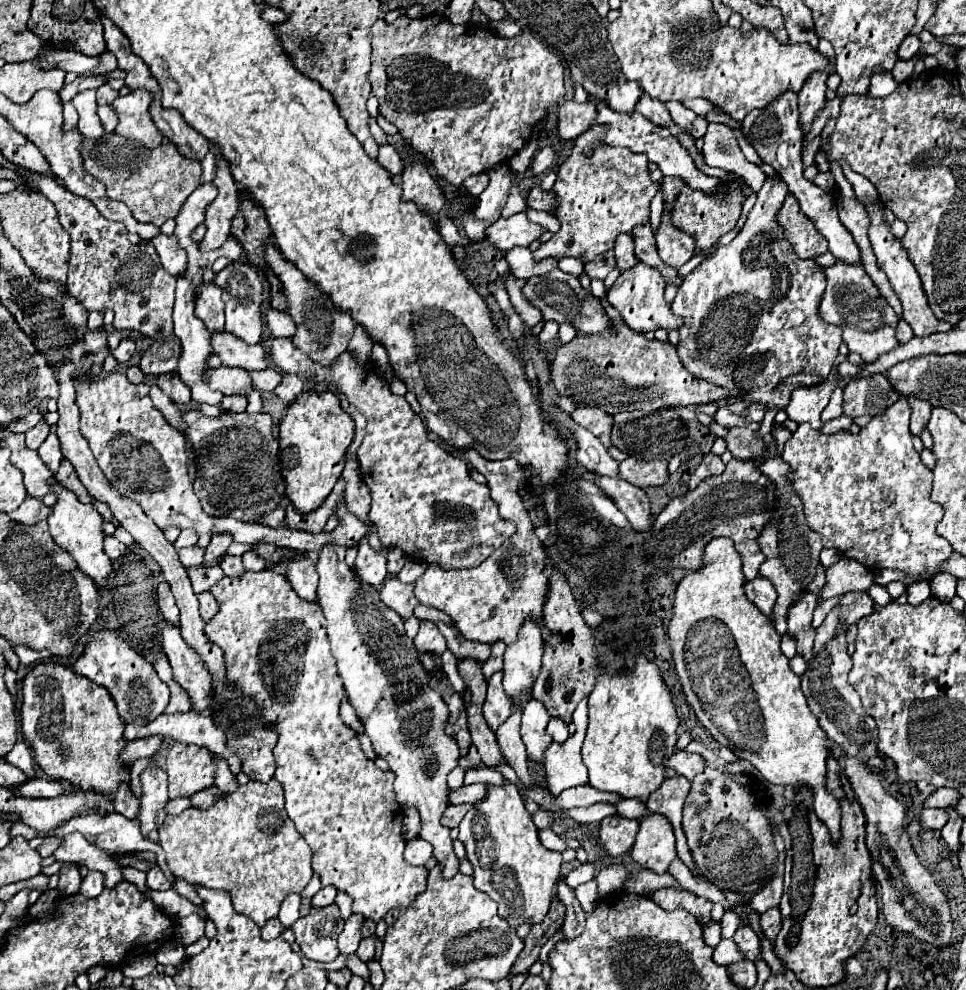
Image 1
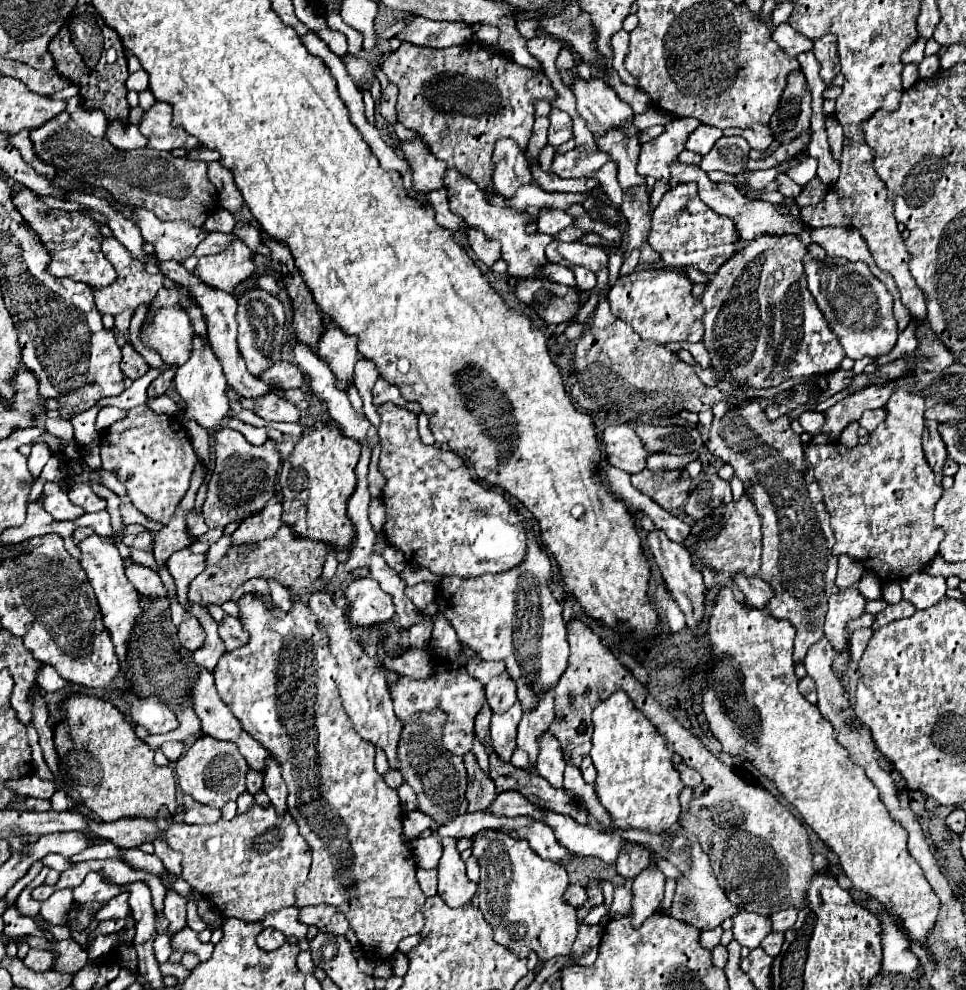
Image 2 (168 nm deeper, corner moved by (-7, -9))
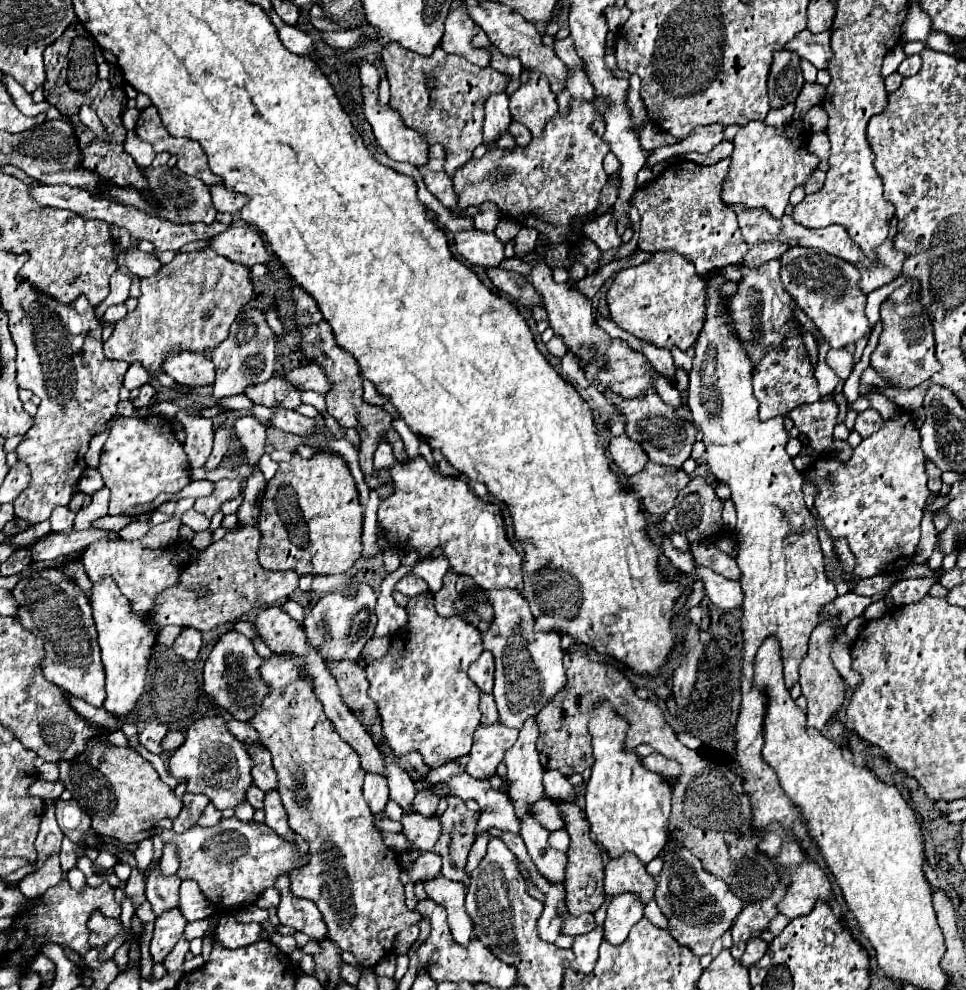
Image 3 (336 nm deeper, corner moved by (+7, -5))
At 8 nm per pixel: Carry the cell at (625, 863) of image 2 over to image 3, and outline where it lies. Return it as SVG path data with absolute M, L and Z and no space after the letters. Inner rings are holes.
M632 855L608 861L604 889L612 897L620 893L636 893L642 905L648 905L648 901L654 899L654 879L646 873L646 865L640 865Z

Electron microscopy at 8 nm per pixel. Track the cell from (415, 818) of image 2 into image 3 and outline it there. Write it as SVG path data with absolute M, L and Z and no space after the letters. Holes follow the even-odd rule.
M410 813L402 817L402 833L406 835L410 849L400 853L400 865L406 867L408 863L414 863L420 853L432 851L440 837L440 819L428 821L428 817L420 813Z

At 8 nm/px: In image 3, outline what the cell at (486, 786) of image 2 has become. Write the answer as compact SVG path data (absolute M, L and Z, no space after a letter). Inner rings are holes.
M448 797L448 809L440 815L442 835L434 845L434 853L442 857L442 875L450 881L460 881L468 887L468 873L464 871L468 851L476 841L478 815L470 811L464 801Z

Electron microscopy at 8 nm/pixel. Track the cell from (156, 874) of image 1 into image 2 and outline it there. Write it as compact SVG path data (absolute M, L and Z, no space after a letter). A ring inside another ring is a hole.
M168 891L164 897L164 917L170 921L170 935L186 925L186 899L176 891Z

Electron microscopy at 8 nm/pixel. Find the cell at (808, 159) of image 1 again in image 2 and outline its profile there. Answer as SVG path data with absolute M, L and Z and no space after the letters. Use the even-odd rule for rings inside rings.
M814 177L812 181L808 181L808 183L802 187L800 195L796 197L796 203L798 203L800 207L806 207L806 205L818 205L818 203L824 199L826 191L828 191L826 185L822 185L822 181L820 181L818 177Z

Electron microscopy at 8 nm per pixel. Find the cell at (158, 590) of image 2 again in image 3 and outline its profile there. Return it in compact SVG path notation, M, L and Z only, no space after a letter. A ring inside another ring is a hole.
M242 527L238 531L226 533L220 541L214 541L206 551L202 551L196 561L190 561L190 565L184 569L184 577L180 577L180 585L166 589L160 597L160 605L156 605L156 613L152 613L152 621L148 625L158 631L166 625L180 625L180 627L194 627L198 631L210 631L224 623L234 623L242 615L272 607L276 601L286 599L296 587L298 587L298 575L292 571L266 571L258 563L258 543L260 543L260 531L256 527ZM206 587L206 597L192 597L192 589Z

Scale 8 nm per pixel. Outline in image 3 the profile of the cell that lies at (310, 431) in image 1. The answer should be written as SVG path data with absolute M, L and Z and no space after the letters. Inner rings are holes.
M318 451L312 459L302 459L298 453L288 463L280 463L272 481L260 501L260 519L256 527L262 533L258 547L258 561L270 571L296 571L298 575L338 575L354 569L362 557L362 523L364 511L358 501L358 489L346 463L326 451Z

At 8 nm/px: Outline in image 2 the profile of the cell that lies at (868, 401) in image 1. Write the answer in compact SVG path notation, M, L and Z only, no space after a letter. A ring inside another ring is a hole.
M870 409L870 411L864 411L862 417L860 417L860 425L868 431L874 431L878 427L878 423L886 417L886 411L884 409Z

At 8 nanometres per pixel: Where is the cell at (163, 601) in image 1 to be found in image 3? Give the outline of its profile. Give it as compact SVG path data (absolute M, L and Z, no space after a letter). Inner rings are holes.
M182 629L180 637L174 641L174 653L186 661L196 661L202 649L202 635L196 629Z

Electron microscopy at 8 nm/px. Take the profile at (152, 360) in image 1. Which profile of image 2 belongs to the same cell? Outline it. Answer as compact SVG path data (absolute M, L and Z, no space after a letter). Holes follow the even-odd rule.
M164 365L162 367L162 373L150 383L148 387L148 397L158 397L158 395L164 395L166 389L172 385L174 381L174 373L176 373L176 365Z

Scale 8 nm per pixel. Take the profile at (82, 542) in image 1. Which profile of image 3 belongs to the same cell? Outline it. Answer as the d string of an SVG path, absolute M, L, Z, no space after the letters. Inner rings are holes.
M104 579L102 583L94 583L90 605L92 605L92 611L94 611L96 629L98 629L98 645L102 649L102 663L104 663L104 669L106 669L106 693L108 693L108 697L104 701L104 709L108 713L116 715L116 717L126 717L134 709L140 695L144 693L148 661L150 661L150 655L152 655L152 645L156 643L156 631L152 631L144 621L140 621L140 617L136 617L130 611L128 599L120 593L120 589L114 581Z

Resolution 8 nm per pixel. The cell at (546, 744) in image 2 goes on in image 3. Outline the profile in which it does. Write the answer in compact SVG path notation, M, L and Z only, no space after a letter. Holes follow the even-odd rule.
M546 771L544 773L544 787L546 787L546 795L554 801L564 801L564 803L578 801L576 787L560 771Z

